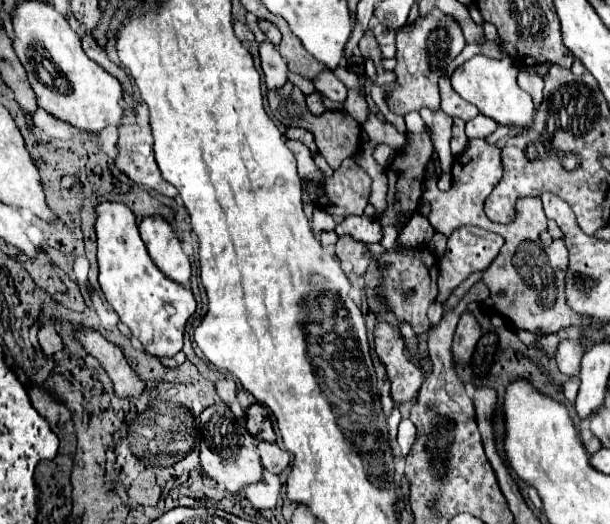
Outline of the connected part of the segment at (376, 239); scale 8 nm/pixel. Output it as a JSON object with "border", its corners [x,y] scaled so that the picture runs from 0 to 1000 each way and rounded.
{"border":[[[574,410],[561,426],[552,427],[549,443],[554,448],[574,448],[593,464],[623,464],[626,460],[626,429],[616,414],[603,410]]]}

